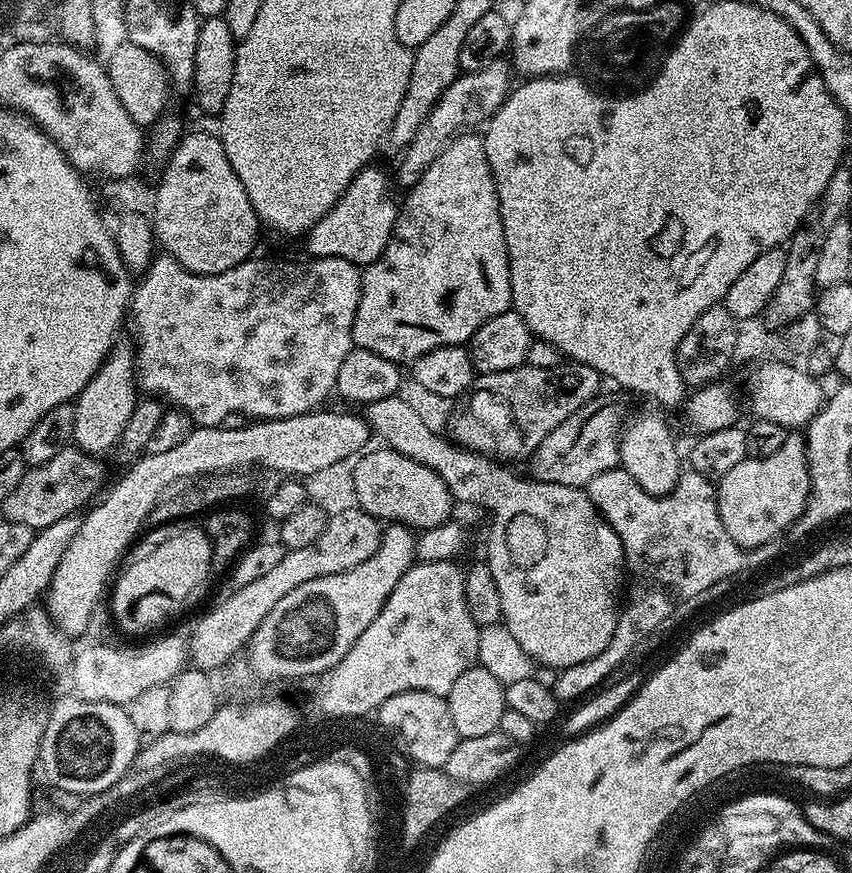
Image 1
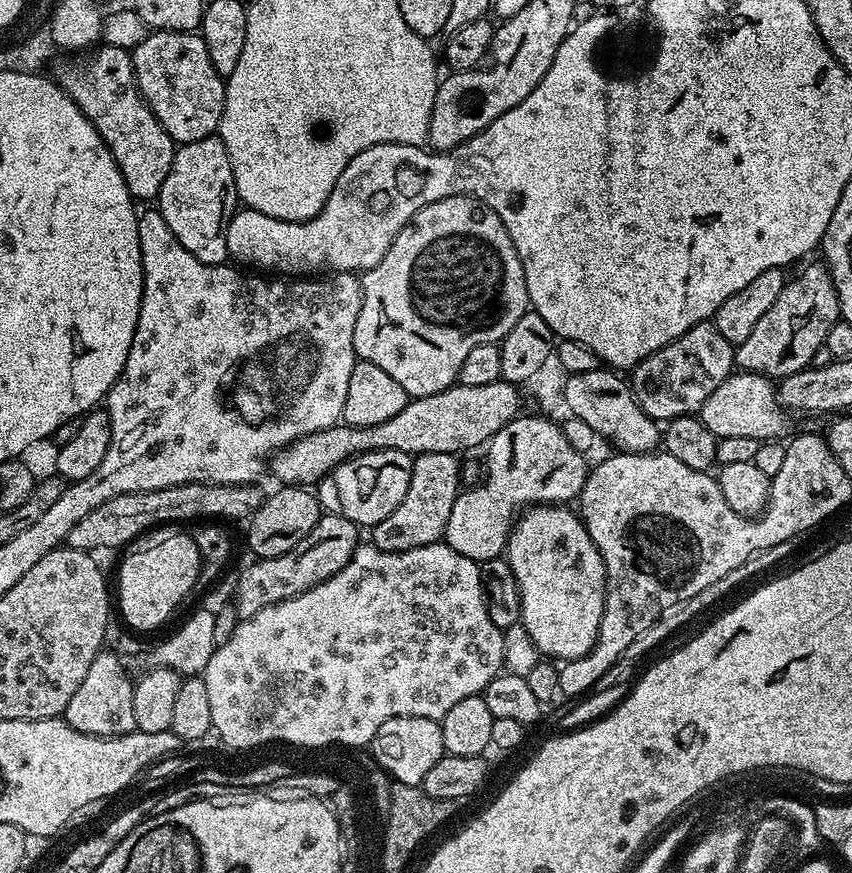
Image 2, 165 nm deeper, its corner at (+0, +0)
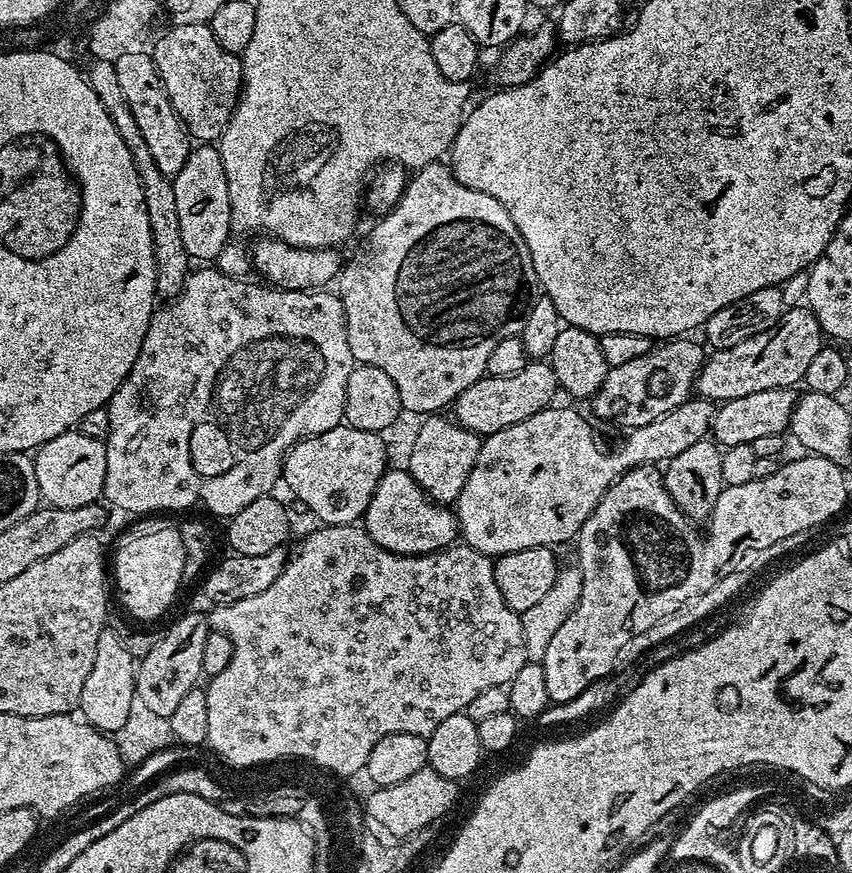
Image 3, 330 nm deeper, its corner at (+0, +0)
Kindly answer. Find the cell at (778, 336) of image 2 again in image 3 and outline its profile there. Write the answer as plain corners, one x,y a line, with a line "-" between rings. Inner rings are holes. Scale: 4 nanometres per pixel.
789,307
762,334
738,342
738,346
717,348
705,359
696,379
695,391
705,400
723,402
754,394
754,390
774,390
792,388
804,379
810,362
822,347
822,333
818,318
814,318
811,308

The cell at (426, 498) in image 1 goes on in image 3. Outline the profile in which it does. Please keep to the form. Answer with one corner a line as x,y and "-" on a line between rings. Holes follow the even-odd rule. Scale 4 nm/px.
341,422
334,430
298,440
284,457
282,484
320,519
321,525
356,524
389,467
384,439
381,433
349,428

